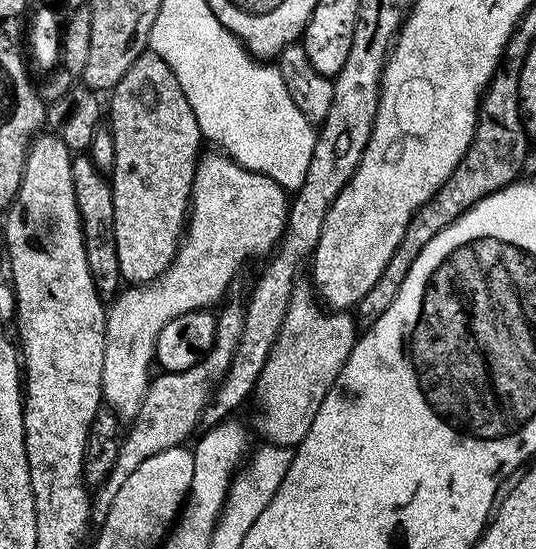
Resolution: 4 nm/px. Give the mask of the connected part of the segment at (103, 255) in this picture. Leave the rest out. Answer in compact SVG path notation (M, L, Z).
M75 154L70 164L72 185L76 189L76 209L80 209L84 233L84 253L88 257L88 273L92 273L92 281L99 295L117 296L124 280L120 273L120 257L116 257L116 205L112 197L110 179L90 160L89 154Z

